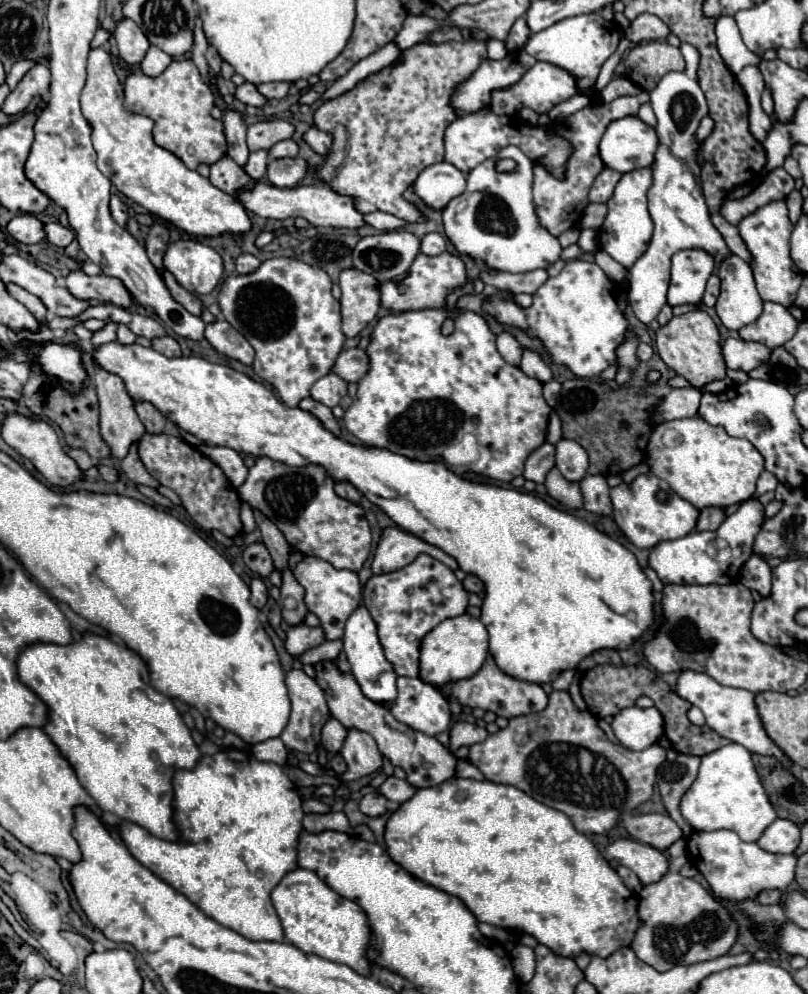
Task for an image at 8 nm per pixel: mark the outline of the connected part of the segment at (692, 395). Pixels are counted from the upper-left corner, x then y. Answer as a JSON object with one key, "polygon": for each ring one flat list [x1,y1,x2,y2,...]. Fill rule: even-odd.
{"polygon":[[686,387,686,389,672,389,660,403,658,415,654,415,654,425,672,421,672,419,686,419,694,417,700,407,700,391]]}

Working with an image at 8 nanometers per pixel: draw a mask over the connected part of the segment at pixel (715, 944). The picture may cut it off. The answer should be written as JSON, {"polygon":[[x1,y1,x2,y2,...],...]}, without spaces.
{"polygon":[[678,839,670,849,670,871,666,871,666,875,658,881,658,883,650,883,644,885,644,889,640,891,640,899,638,899,638,917,642,921,642,925,638,927,634,941,632,941,632,949,638,955,638,959,642,959,644,963,656,967,658,971,668,971,674,965,690,965,690,963,698,963,698,961,708,961,708,959,716,959,728,953,728,949,734,945,736,935,738,935,738,925,732,921,732,917,728,915,726,907,716,901,698,881,694,879,686,879,680,875,680,867,686,863,686,855,682,853,680,857,674,853,676,849,686,849,686,841]]}

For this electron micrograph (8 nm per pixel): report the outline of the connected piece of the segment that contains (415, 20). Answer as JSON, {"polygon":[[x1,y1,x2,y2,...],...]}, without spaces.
{"polygon":[[408,13,400,33,396,35,396,43,400,49,408,49,420,41,426,41,428,35,440,27,442,27,442,21,432,19,426,13,420,13,420,15]]}

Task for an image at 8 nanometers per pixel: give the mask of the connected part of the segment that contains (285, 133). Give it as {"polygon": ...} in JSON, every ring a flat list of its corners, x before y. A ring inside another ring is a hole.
{"polygon":[[272,119,272,121,260,121,248,127,248,149,250,151,258,151,264,149,268,151,272,145,276,145,278,141,290,139,294,133,294,125,282,119]]}

